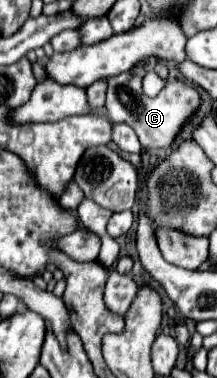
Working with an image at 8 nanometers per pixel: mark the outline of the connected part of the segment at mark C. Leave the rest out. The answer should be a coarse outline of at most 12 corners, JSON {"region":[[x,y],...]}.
{"region":[[141,76],[107,78],[105,108],[141,146],[167,148],[199,108],[199,92],[169,82],[155,98]]}

